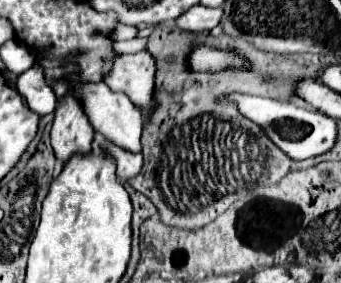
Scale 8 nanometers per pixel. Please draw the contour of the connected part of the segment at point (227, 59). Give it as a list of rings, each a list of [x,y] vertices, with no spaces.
[[[195,44],[187,56],[191,72],[223,72],[223,70],[249,70],[249,60],[235,50],[219,50],[205,44]]]

